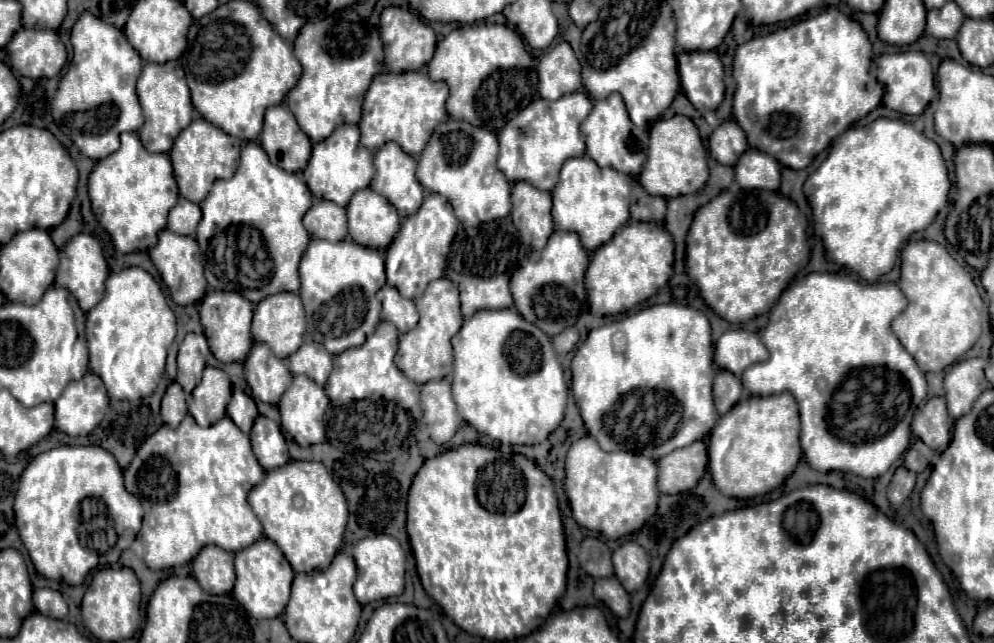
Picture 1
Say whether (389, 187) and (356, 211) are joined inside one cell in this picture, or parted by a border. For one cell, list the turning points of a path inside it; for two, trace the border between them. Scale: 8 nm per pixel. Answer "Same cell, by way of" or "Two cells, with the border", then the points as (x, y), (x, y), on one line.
Two cells, with the border (370, 187), (389, 200), (390, 205), (393, 205), (397, 212), (400, 213), (401, 220)

